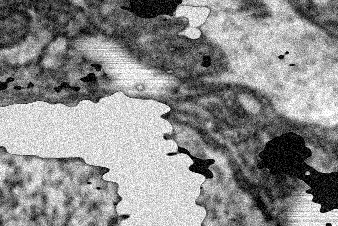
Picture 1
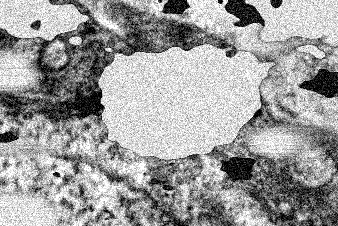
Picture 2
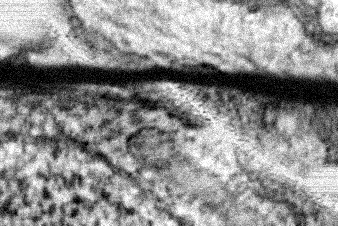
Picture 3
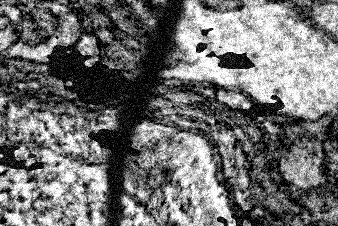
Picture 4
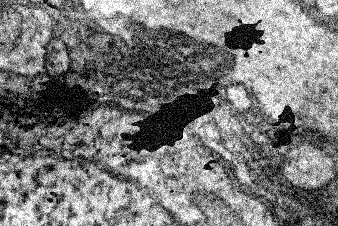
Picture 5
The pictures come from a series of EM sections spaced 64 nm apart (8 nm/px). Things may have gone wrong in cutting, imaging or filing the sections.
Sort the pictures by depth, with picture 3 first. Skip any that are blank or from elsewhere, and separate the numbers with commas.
3, 5, 2, 1, 4

